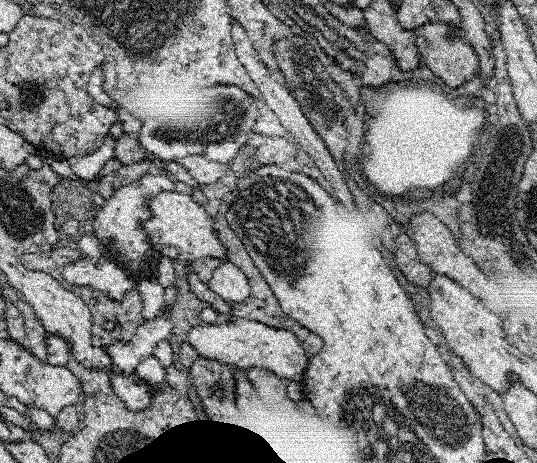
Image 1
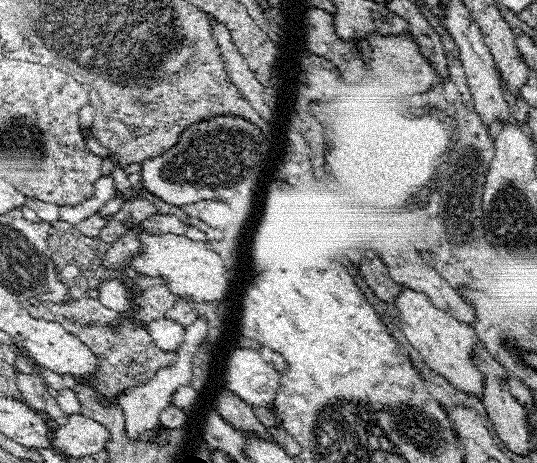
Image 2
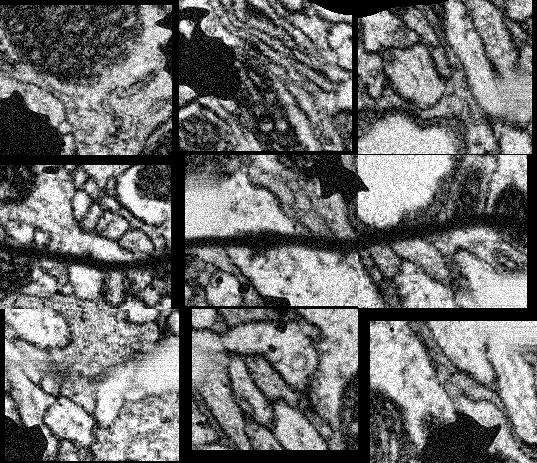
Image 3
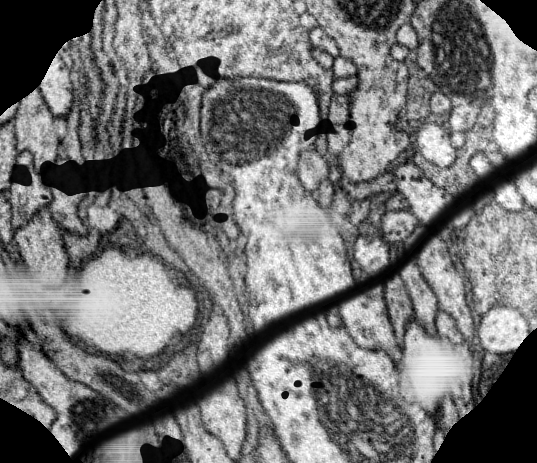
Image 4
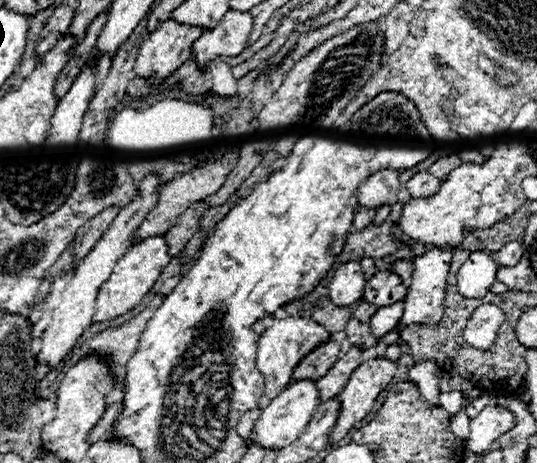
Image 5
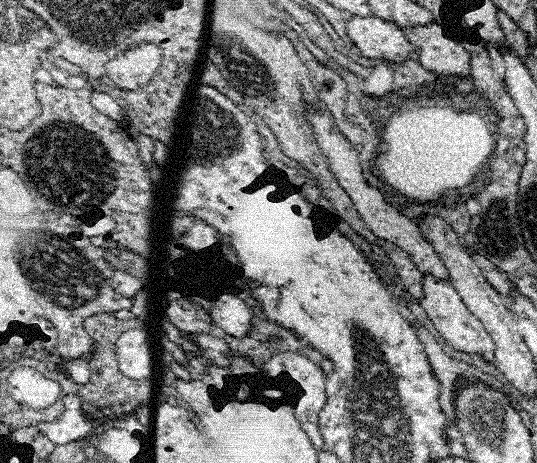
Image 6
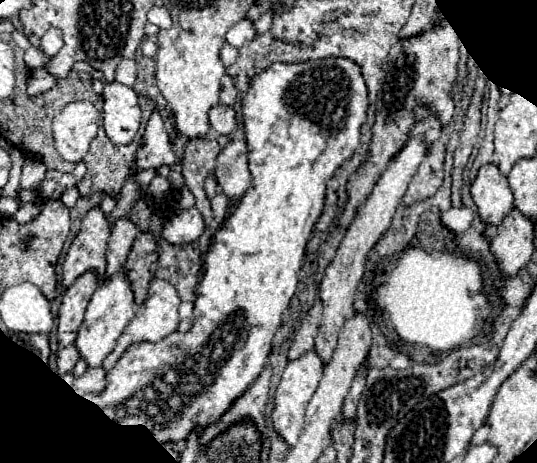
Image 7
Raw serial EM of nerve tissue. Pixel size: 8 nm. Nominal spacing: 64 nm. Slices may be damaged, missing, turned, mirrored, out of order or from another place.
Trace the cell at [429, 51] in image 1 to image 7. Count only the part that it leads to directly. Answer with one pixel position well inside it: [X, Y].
[511, 245]

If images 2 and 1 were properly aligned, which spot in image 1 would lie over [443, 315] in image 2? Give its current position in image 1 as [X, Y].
[466, 296]

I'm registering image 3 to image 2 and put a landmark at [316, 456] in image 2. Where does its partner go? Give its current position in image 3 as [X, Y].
[345, 438]

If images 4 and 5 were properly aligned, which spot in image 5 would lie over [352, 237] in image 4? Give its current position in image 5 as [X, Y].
[350, 259]

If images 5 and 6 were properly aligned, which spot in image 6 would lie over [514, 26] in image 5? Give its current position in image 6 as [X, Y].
[117, 25]

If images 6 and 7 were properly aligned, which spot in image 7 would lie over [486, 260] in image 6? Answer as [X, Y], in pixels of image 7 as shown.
[356, 401]

